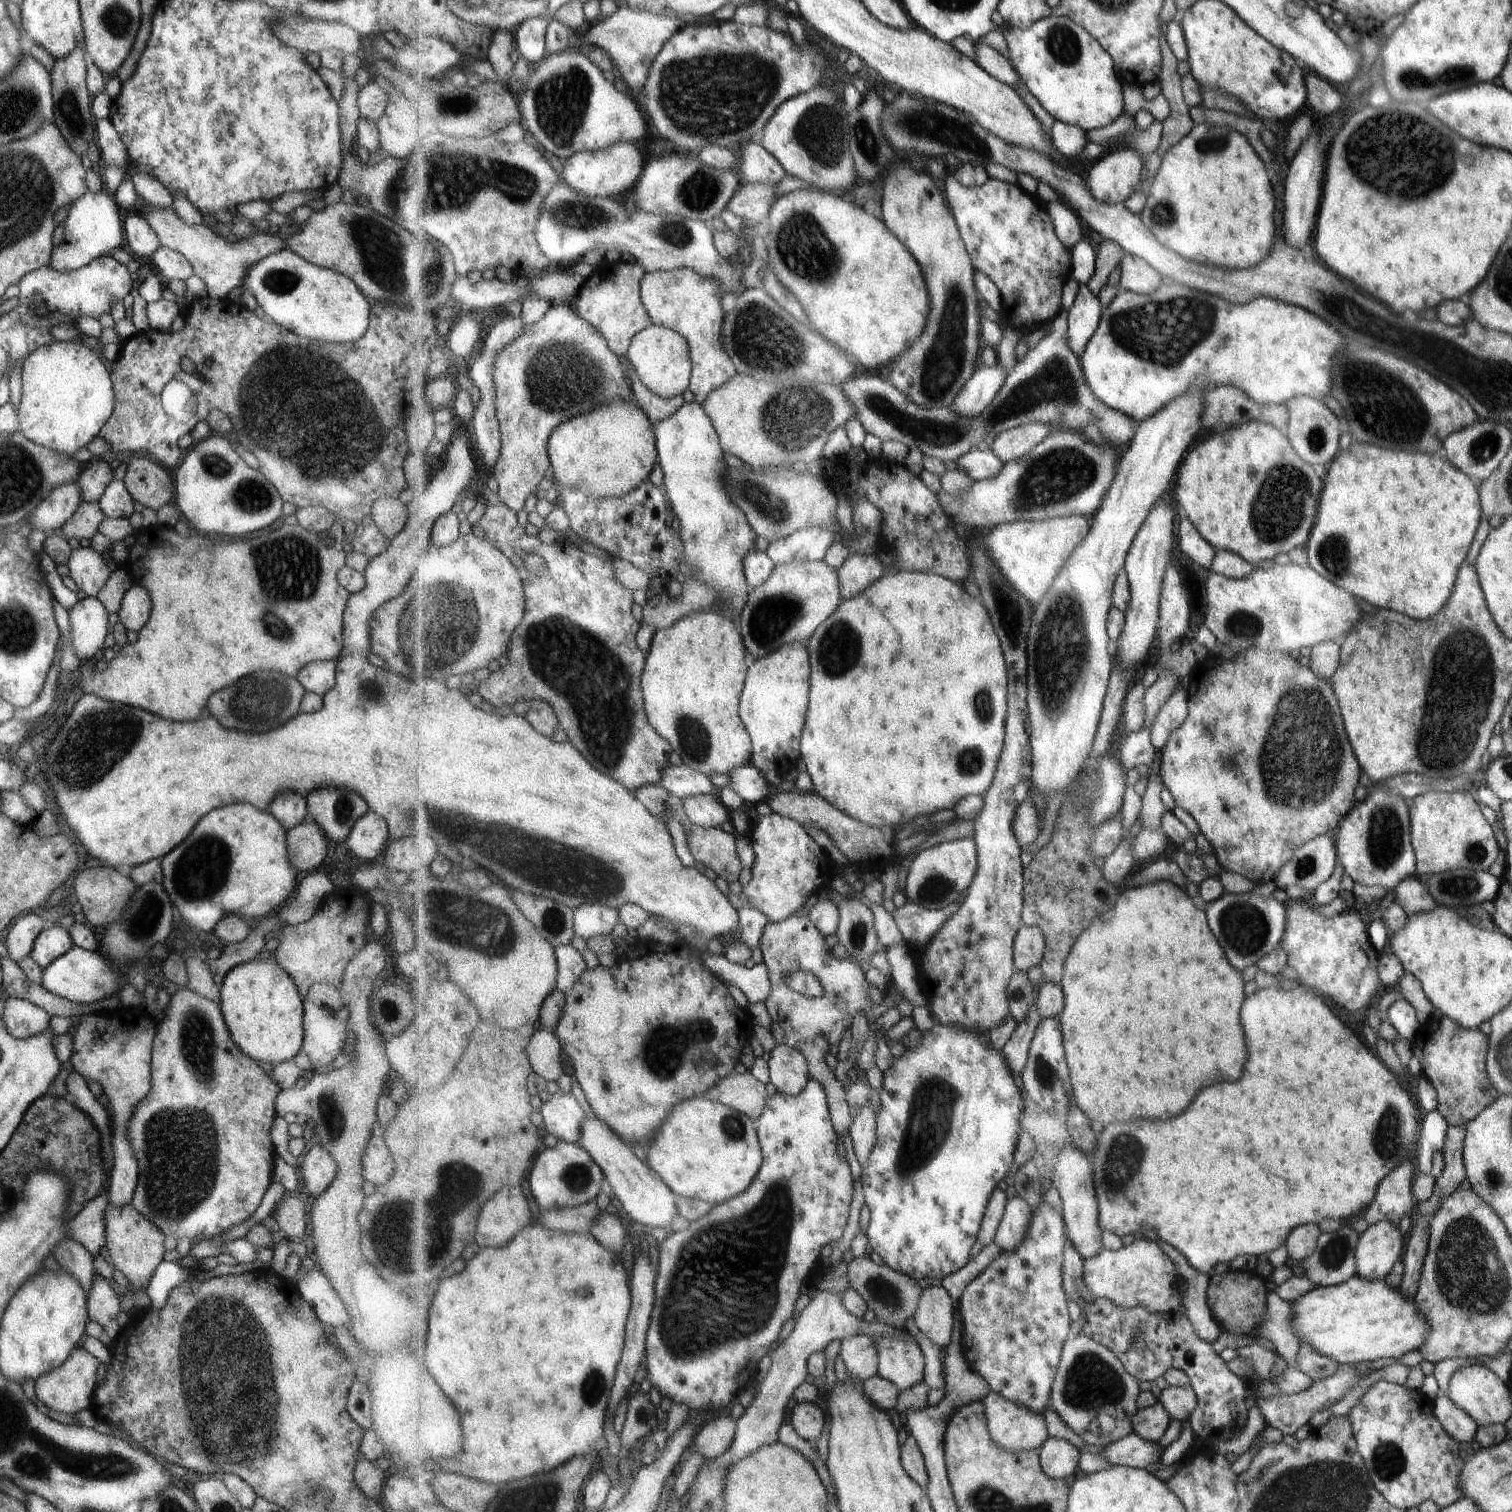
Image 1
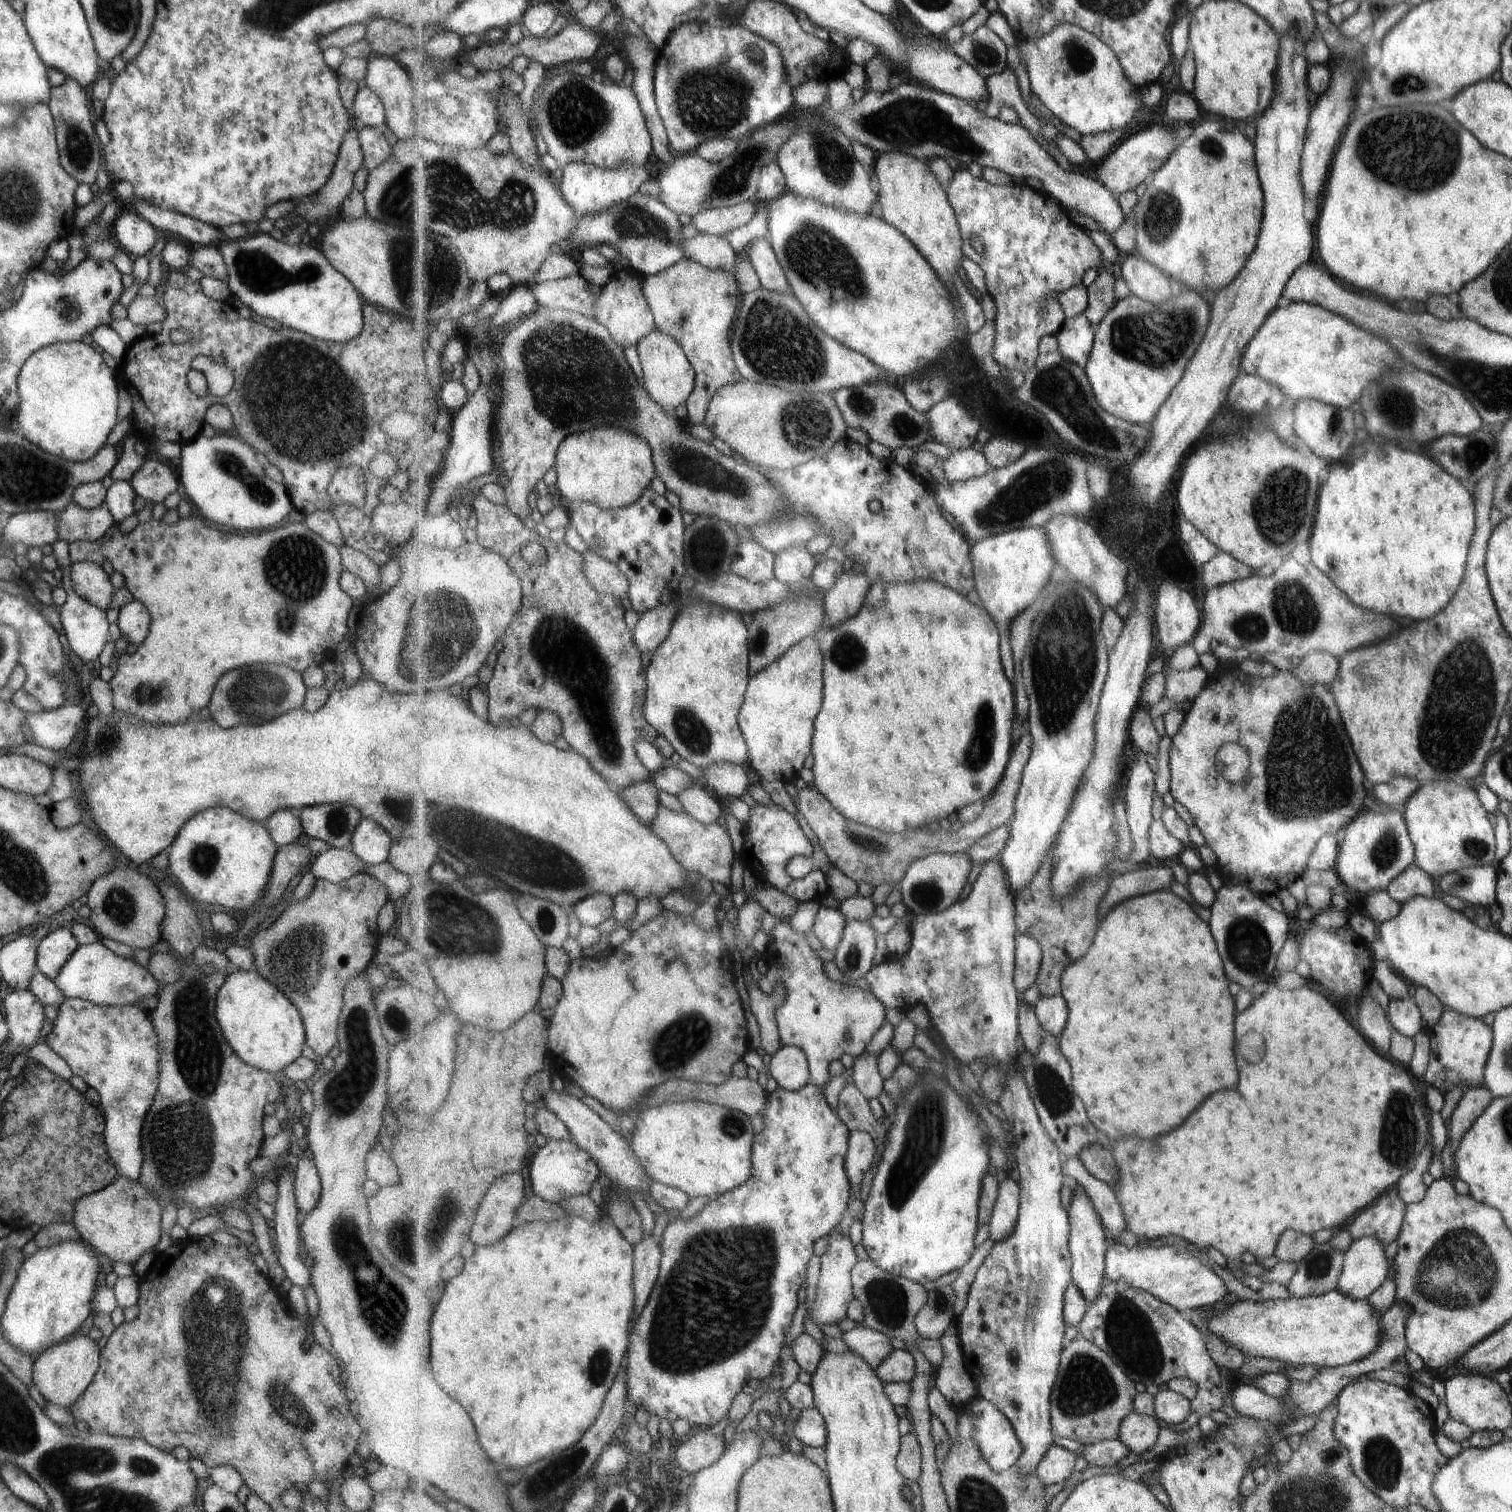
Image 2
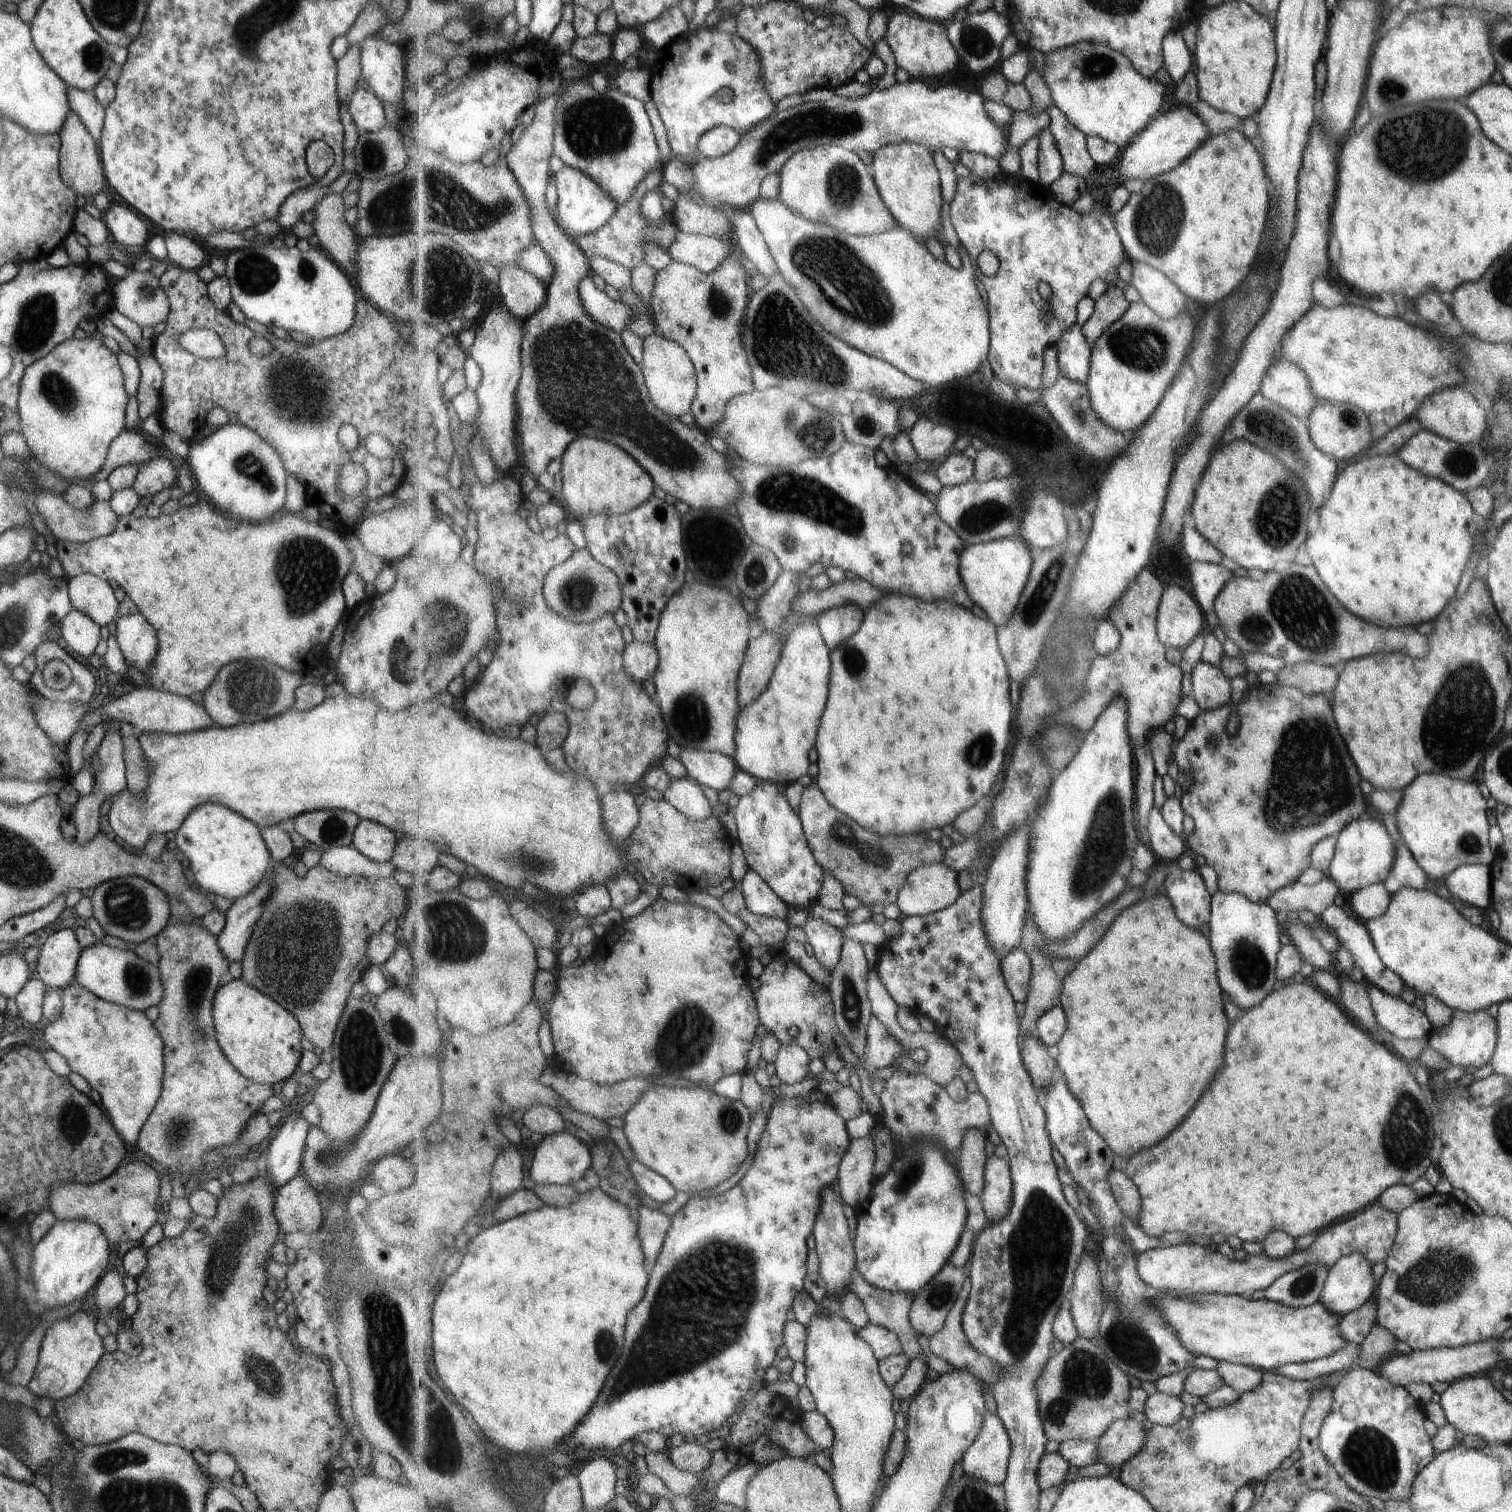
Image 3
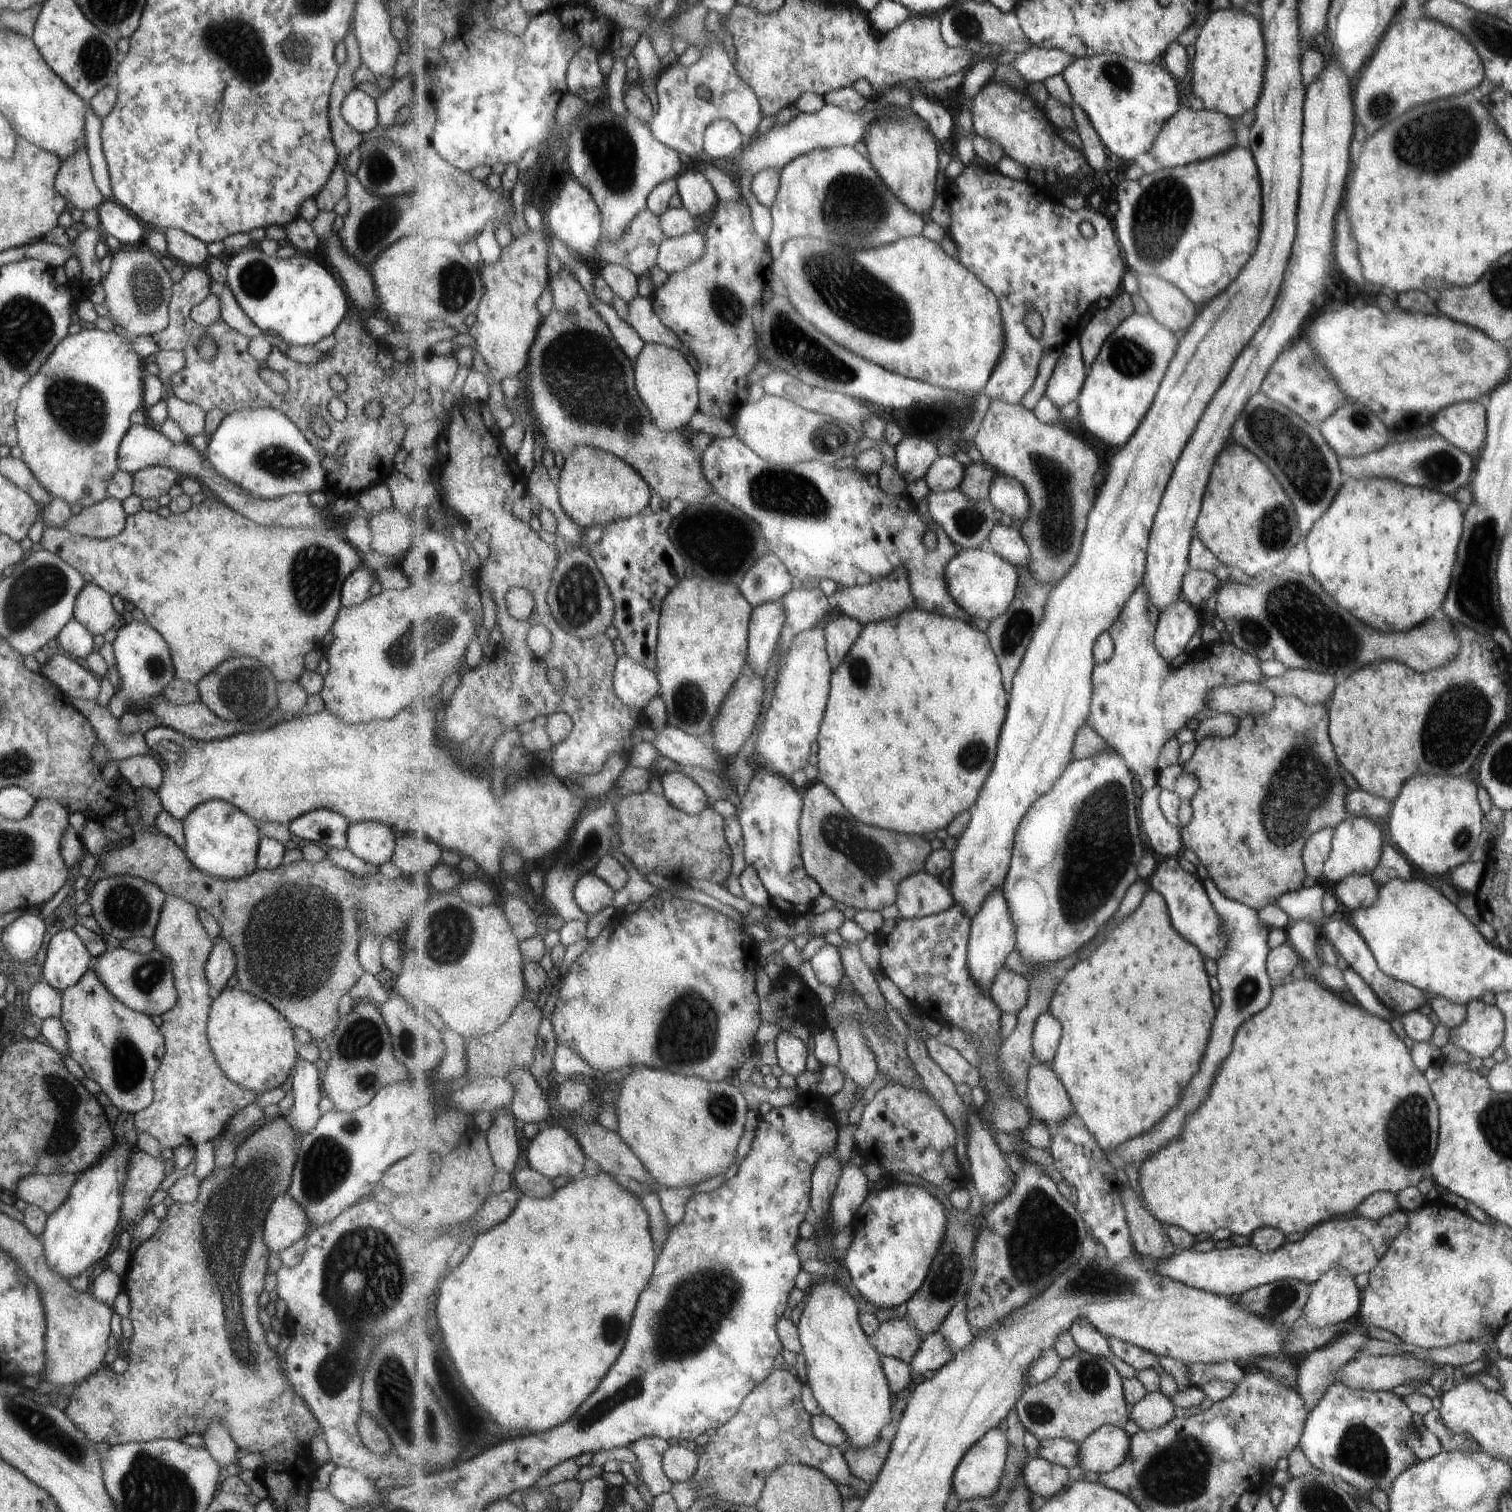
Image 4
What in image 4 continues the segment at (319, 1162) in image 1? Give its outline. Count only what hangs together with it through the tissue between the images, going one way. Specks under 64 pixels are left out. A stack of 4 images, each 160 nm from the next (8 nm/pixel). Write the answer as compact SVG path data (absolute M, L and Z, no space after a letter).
M284 1191L271 1202L263 1224L263 1240L270 1252L279 1253L295 1240L303 1238L309 1228L303 1208Z

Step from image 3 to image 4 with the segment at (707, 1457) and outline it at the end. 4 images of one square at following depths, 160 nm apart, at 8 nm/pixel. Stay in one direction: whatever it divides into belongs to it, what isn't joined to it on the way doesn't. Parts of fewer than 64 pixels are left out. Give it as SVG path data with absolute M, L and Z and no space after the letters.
M684 1443L670 1446L663 1454L663 1470L672 1482L688 1482L699 1468L699 1456Z

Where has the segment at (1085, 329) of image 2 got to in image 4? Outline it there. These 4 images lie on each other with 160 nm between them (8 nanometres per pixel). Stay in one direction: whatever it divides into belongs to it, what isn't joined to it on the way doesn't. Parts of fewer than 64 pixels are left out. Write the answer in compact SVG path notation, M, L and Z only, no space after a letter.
M1079 336L1068 341L1061 349L1061 359L1057 362L1045 392L1057 408L1063 408L1069 402L1079 399L1088 376Z

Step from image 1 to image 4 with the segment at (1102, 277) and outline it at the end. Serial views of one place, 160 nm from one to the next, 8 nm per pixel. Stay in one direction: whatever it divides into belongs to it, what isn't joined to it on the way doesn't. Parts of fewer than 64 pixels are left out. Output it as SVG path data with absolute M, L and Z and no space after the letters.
M1120 292L1113 300L1110 300L1108 307L1096 312L1079 336L1087 375L1101 353L1107 338L1112 336L1115 330L1133 314L1135 314L1135 308L1133 308L1131 296L1126 292Z

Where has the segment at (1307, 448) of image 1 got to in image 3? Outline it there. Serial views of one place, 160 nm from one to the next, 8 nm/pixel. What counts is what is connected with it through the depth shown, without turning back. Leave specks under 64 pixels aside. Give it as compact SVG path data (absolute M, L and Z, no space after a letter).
M1316 401L1307 416L1307 434L1313 442L1313 446L1331 457L1334 461L1343 460L1350 462L1361 456L1363 450L1373 443L1369 424L1365 414L1349 404L1333 404L1324 401Z

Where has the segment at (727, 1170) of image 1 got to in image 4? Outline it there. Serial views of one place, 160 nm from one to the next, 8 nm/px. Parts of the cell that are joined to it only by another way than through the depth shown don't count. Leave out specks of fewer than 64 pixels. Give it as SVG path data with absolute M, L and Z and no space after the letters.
M647 1066L635 1070L620 1083L618 1134L653 1178L664 1188L691 1188L727 1174L739 1162L737 1148L749 1112L742 1090L727 1081L707 1082L699 1076L653 1072Z

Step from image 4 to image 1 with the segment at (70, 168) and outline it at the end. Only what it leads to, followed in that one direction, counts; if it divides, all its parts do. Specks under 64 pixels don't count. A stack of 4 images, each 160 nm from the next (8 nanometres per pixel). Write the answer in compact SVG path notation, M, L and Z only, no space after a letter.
M77 47L60 59L54 59L50 74L54 125L60 130L67 146L79 157L85 154L88 142L95 142L94 121L90 111L91 94L86 87L83 51Z

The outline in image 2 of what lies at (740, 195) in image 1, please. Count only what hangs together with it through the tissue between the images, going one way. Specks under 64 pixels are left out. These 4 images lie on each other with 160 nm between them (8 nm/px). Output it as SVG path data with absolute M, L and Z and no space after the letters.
M751 200L732 207L702 210L691 218L691 225L701 233L724 237L730 230L751 222L759 205L756 200Z

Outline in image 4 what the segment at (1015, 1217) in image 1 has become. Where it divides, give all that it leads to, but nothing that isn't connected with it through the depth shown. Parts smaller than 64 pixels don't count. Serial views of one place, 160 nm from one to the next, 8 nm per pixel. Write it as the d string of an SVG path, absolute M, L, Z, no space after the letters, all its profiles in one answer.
M969 1114L967 1126L967 1142L969 1142L969 1159L971 1160L971 1180L982 1202L999 1204L1009 1196L1016 1184L1016 1174L1007 1164L1006 1154L997 1146L993 1134L983 1126L977 1114Z

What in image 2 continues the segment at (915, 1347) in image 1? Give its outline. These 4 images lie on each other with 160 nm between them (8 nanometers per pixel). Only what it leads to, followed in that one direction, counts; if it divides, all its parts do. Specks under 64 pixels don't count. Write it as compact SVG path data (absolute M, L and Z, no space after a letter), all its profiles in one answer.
M895 1349L876 1371L883 1383L910 1383L916 1377L916 1360L907 1349Z

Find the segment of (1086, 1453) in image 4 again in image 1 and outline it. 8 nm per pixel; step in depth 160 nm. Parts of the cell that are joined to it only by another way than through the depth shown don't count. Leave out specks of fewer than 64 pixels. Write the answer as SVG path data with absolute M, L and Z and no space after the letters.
M1161 1401L1155 1406L1141 1409L1133 1419L1133 1430L1150 1443L1158 1443L1167 1432L1172 1416L1165 1410Z

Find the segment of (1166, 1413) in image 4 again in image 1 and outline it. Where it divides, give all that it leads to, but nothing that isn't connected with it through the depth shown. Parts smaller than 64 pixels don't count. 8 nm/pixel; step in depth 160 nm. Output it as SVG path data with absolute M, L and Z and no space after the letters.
M1192 1385L1167 1387L1161 1390L1159 1401L1173 1419L1187 1422L1198 1407L1198 1396Z

